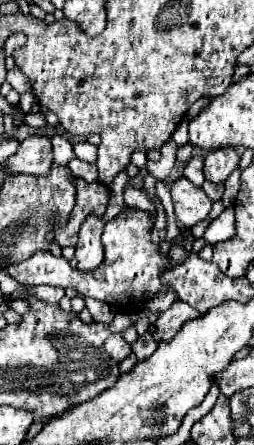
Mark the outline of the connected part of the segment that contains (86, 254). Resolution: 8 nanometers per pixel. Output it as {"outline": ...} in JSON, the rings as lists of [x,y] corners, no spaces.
{"outline":[[[88,217],[80,229],[80,239],[76,245],[76,261],[80,271],[92,271],[104,261],[104,249],[100,243],[104,223],[98,217]]]}

